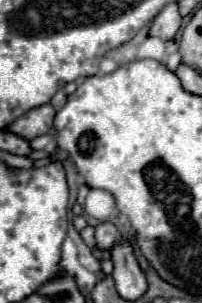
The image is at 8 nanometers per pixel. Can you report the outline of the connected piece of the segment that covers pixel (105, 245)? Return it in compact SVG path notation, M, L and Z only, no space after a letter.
M99 223L95 227L95 241L101 249L111 249L117 239L119 239L119 231L113 223Z

